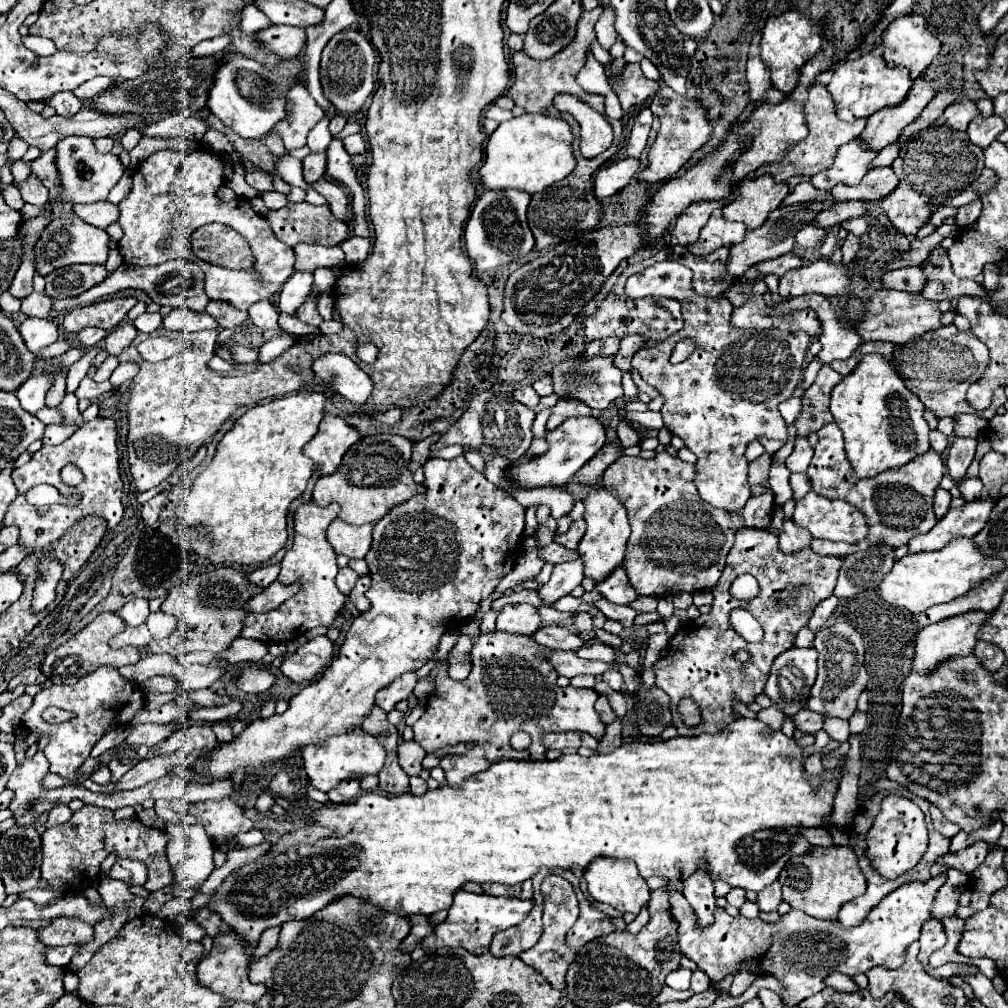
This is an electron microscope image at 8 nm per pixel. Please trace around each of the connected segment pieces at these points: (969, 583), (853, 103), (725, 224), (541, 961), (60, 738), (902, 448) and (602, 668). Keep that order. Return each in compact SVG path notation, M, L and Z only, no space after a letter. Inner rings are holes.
M953 538L941 550L907 554L901 560L897 560L891 572L885 576L885 580L877 586L875 592L887 604L905 608L911 614L919 614L935 604L943 604L957 596L963 596L975 584L983 582L991 574L1001 572L1001 568L1005 568L1005 564L997 558L987 558L979 554L971 538Z
M869 52L863 58L857 58L853 62L839 62L835 66L833 80L829 82L827 90L837 106L837 116L845 122L853 122L857 118L869 118L873 112L901 104L905 100L909 88L913 86L913 80L909 78L909 70L903 66L887 66L881 54Z
M717 210L711 214L707 226L701 230L699 240L689 246L689 252L693 252L695 256L711 254L713 250L717 250L721 246L733 246L733 244L745 240L745 232L747 232L745 224L729 222L723 218L721 210Z
M547 876L541 884L541 892L543 892L543 900L545 900L545 912L543 912L543 926L545 926L545 932L539 940L539 944L535 944L531 950L523 952L519 958L537 968L543 978L547 982L551 982L553 988L557 990L563 990L565 988L565 974L567 974L567 968L569 964L573 962L575 958L575 952L569 950L569 946L565 944L565 932L571 928L571 924L577 920L579 916L579 906L577 906L577 896L573 892L573 886L561 878L561 876Z
M103 666L103 668L97 668L95 672L79 678L73 686L55 686L53 684L49 688L41 690L33 698L33 706L25 712L21 722L29 734L37 734L37 738L49 736L49 744L45 746L45 758L51 764L51 772L59 774L61 778L65 778L69 782L75 782L79 778L77 770L89 758L93 746L101 740L105 730L113 724L119 724L119 726L129 724L143 706L145 706L145 696L143 696L141 686L121 678L121 674L113 666ZM51 704L57 708L63 708L63 710L77 712L77 714L73 720L60 724L49 724L38 719L41 718L43 710L49 708Z
M867 354L857 368L845 376L831 392L831 414L845 438L845 454L853 476L871 478L891 468L901 468L909 460L925 454L929 446L929 426L923 418L925 406L911 394L899 374L881 354Z
M553 650L549 662L557 668L559 676L575 678L579 674L591 674L591 676L601 676L611 666L617 670L617 664L607 664L607 662L593 662L593 660L581 660L575 652L563 652L563 650Z

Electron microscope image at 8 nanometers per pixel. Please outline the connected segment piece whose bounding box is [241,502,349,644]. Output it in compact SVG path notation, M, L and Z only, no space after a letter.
M307 502L297 508L297 512L295 512L295 540L293 540L293 546L283 556L281 574L277 580L281 584L299 582L301 592L295 594L291 600L283 602L277 610L271 610L265 614L247 614L247 618L243 620L243 630L241 630L243 638L259 640L265 644L289 642L315 626L331 626L331 622L347 606L349 598L345 594L341 594L335 586L335 576L339 572L337 554L333 552L333 548L329 546L329 542L325 538L325 530L331 524L331 520L337 518L337 514L339 514L337 504L329 504L325 508L319 508L311 502Z

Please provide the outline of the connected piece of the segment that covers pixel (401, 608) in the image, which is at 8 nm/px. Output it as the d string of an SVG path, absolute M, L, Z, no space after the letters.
M463 454L451 460L429 458L423 464L423 472L427 488L423 494L423 508L415 514L407 514L405 504L401 504L373 524L373 544L365 556L373 580L365 594L371 602L371 610L353 620L337 658L333 658L333 662L323 670L319 680L305 686L289 700L289 708L281 716L275 714L271 718L251 722L231 744L223 744L211 752L207 760L197 760L193 764L195 770L211 776L213 780L229 778L235 768L245 768L245 772L251 774L299 754L305 744L347 732L351 726L359 724L365 714L369 714L375 704L377 690L389 686L405 672L419 670L427 662L431 650L439 644L439 638L465 618L471 618L479 610L481 600L487 598L501 578L515 568L515 556L511 554L517 550L525 530L525 508L469 466Z

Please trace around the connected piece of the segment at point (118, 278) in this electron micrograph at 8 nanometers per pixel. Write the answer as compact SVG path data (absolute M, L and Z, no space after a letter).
M171 260L159 266L125 266L121 264L111 276L107 276L103 280L103 284L93 286L91 290L83 292L77 298L65 298L65 300L55 300L53 310L61 312L61 310L71 310L75 306L89 306L93 302L99 302L105 296L111 296L115 292L121 290L141 290L145 292L155 304L159 306L171 306L171 308L189 308L193 312L203 312L205 306L209 304L209 298L203 290L203 270L195 264L195 262L187 262L187 260Z

